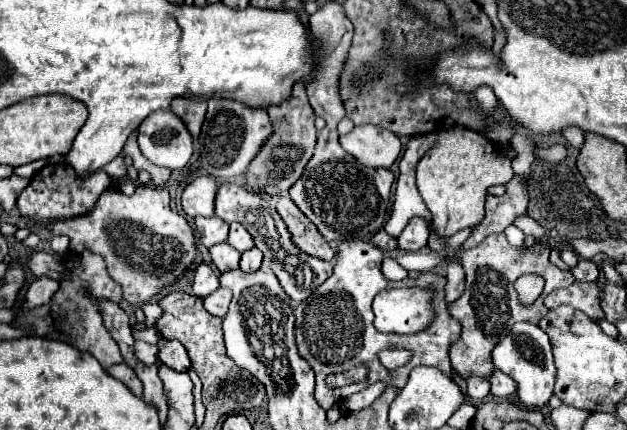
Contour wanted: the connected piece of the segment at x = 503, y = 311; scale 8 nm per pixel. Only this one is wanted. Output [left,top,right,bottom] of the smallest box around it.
[449,234,575,380]

